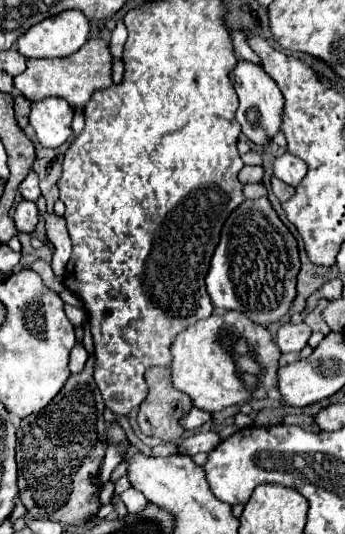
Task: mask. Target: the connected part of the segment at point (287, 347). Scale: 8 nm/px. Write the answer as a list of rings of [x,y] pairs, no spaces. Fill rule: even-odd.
[[[284,323],[276,333],[276,345],[282,353],[300,353],[310,339],[312,329],[302,323]]]

